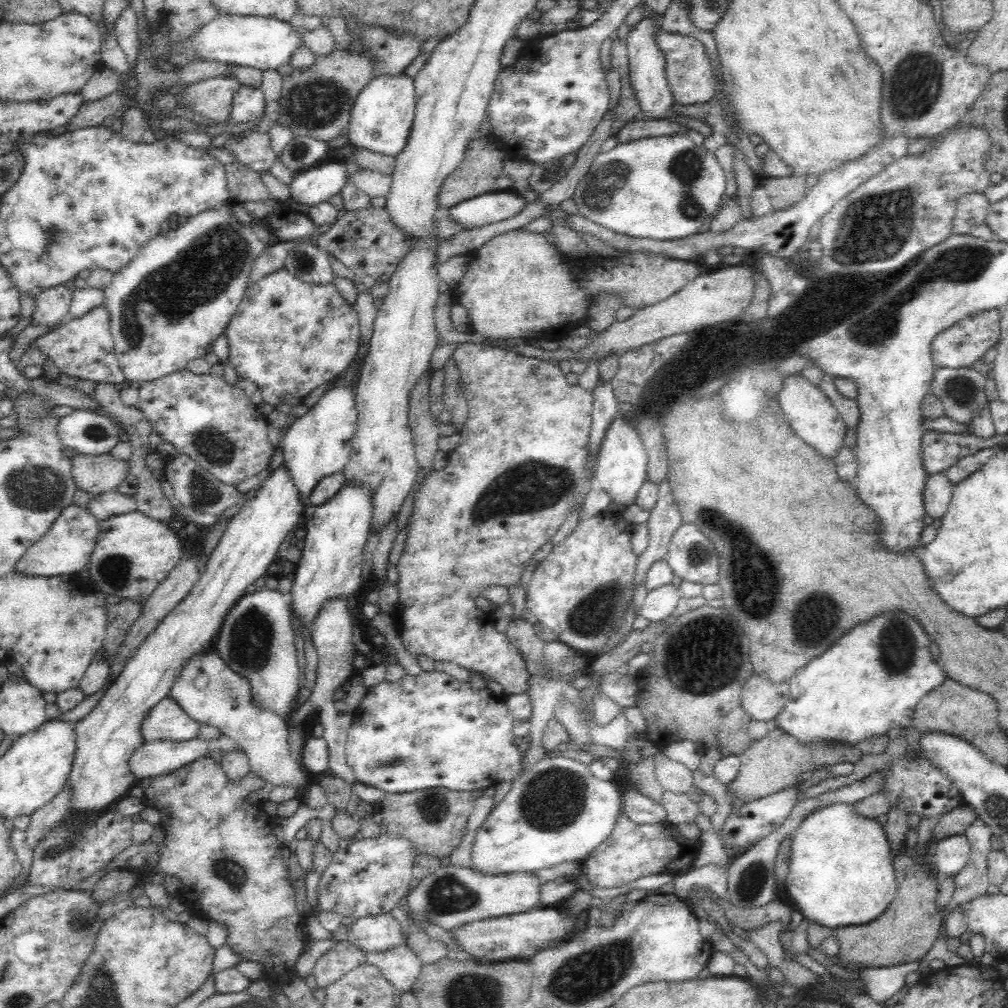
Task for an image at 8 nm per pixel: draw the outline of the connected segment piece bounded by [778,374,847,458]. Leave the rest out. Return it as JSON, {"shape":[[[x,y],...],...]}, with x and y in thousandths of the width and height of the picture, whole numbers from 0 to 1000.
{"shape":[[[788,371],[778,375],[778,383],[772,398],[792,435],[819,453],[829,452],[831,445],[837,441],[840,421],[833,415],[829,404],[819,390],[802,379],[796,372]]]}

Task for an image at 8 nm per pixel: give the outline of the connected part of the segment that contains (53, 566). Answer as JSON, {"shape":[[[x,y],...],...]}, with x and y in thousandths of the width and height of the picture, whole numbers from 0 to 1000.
{"shape":[[[68,500],[60,507],[44,532],[26,546],[26,550],[16,562],[16,566],[41,572],[77,568],[81,563],[87,563],[89,552],[97,540],[97,532],[99,516],[91,510],[89,503]]]}

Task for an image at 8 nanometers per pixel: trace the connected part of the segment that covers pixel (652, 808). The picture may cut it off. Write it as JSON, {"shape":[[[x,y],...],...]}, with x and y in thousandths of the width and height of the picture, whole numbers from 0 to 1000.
{"shape":[[[621,784],[617,790],[617,807],[625,814],[637,817],[657,816],[661,813],[659,800],[650,798],[646,793],[639,790],[635,785]]]}

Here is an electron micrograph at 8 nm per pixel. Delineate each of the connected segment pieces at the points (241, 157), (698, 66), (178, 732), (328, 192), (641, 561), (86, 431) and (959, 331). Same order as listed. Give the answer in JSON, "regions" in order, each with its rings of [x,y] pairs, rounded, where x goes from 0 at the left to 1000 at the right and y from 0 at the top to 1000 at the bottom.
{"regions":[[[[250,131],[244,137],[238,133],[228,134],[223,144],[232,151],[233,159],[251,170],[260,172],[267,169],[274,157],[267,144],[266,131]]],[[[658,29],[651,32],[651,37],[653,37],[651,40],[653,47],[661,57],[661,77],[669,99],[675,103],[684,104],[708,97],[708,71],[696,42],[688,37],[662,33]]],[[[173,692],[157,696],[141,720],[144,736],[186,736],[196,731],[201,717],[189,712]]],[[[340,157],[312,164],[304,169],[293,172],[290,181],[287,183],[290,190],[290,197],[298,200],[298,202],[310,205],[323,200],[329,194],[336,192],[339,187],[343,185],[343,182],[347,181],[343,164],[343,159]]],[[[661,473],[652,481],[653,494],[651,500],[644,506],[645,513],[642,518],[645,540],[633,552],[631,573],[629,573],[631,580],[638,577],[642,565],[649,557],[660,554],[669,528],[678,519],[664,475]]],[[[73,406],[70,411],[60,415],[56,427],[63,442],[74,444],[83,451],[107,450],[120,438],[119,428],[103,409]]],[[[984,307],[976,312],[970,312],[970,313],[962,313],[962,315],[956,315],[942,325],[942,328],[938,327],[932,332],[925,341],[924,344],[924,356],[929,365],[956,365],[962,364],[970,355],[986,343],[988,339],[992,337],[992,318],[994,307]]]]}

